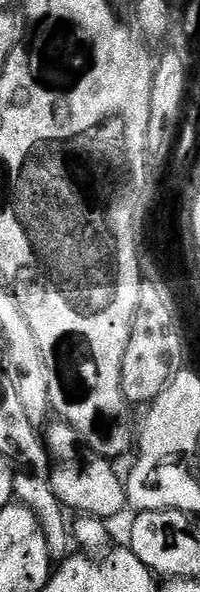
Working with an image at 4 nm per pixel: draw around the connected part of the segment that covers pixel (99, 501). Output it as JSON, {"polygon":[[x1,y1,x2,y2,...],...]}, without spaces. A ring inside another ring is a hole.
{"polygon":[[54,421,45,428,44,442,50,454,50,484,63,507,79,511,82,517,111,521,122,510,127,510,125,482,114,472,115,465,109,458,98,455,83,444,82,438,70,424]]}

